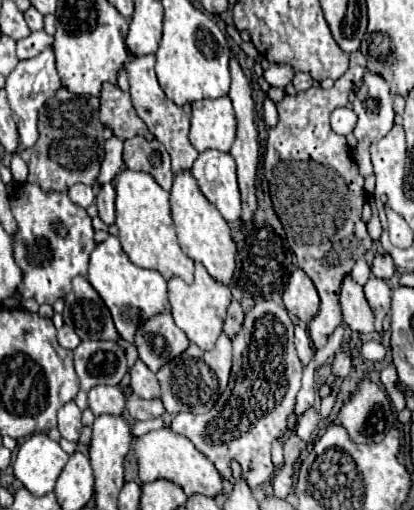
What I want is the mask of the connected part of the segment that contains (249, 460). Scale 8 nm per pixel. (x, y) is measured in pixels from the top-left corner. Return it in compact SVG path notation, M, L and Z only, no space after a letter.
M261 300L245 314L245 322L239 334L233 338L233 370L227 390L221 394L213 410L209 410L207 414L179 412L171 422L171 432L187 436L195 444L195 448L199 448L199 452L203 452L213 462L217 472L231 484L235 484L235 476L231 472L231 460L239 462L243 480L249 484L249 488L255 488L273 474L271 446L275 440L281 440L287 434L287 420L295 408L295 396L301 388L301 374L303 364L293 346L293 322L285 306Z

